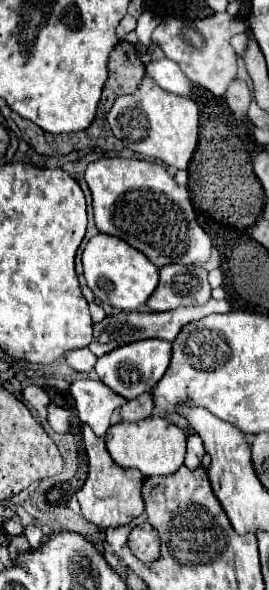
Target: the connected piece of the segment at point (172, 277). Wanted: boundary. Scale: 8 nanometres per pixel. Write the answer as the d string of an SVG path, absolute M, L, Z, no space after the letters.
M194 265L160 267L160 283L146 305L152 311L172 311L184 305L204 305L210 299L208 271Z

